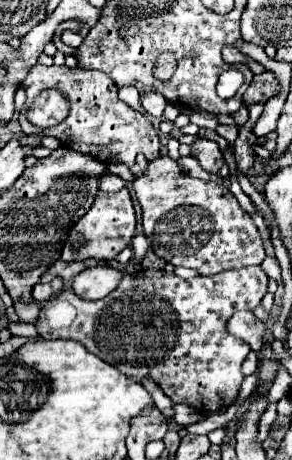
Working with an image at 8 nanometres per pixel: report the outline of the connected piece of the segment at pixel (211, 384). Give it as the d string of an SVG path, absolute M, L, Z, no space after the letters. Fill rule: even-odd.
M257 265L223 271L211 277L197 275L193 279L181 279L175 273L155 269L135 271L133 275L125 273L119 287L99 301L81 299L71 287L63 289L59 295L53 295L41 305L35 327L43 339L75 339L83 343L93 355L111 363L133 381L141 383L143 379L151 379L167 397L173 399L173 403L183 403L209 415L229 407L237 399L239 385L243 381L241 363L251 351L243 339L227 333L227 321L241 309L253 311L267 293L267 281L269 277Z

